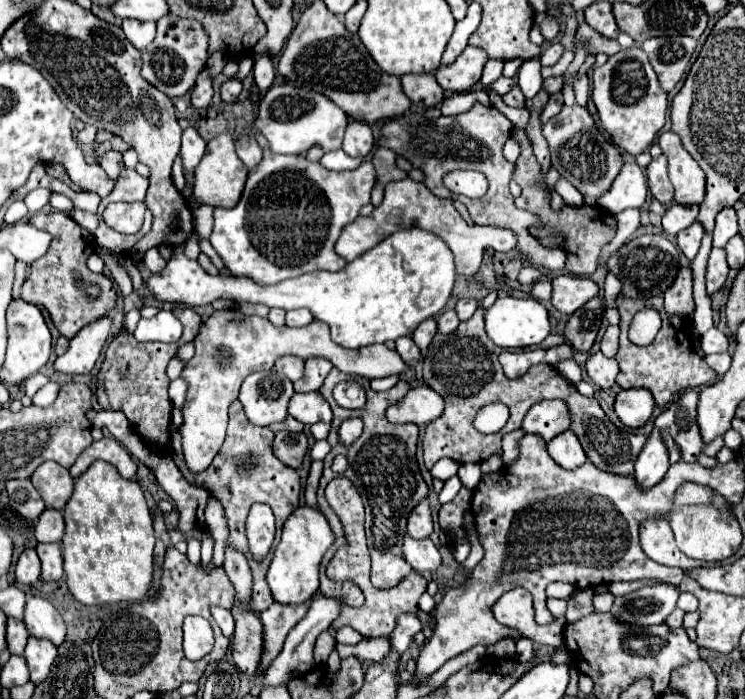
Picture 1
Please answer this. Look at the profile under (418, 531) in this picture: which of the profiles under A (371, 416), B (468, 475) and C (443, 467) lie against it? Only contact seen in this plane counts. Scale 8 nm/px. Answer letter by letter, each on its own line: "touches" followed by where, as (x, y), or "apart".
A: touches (410, 512)
B: apart
C: apart

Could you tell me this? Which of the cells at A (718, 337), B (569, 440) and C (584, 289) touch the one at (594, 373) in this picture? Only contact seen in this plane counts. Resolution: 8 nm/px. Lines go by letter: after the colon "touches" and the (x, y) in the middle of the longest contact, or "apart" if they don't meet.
A: apart
B: apart
C: apart

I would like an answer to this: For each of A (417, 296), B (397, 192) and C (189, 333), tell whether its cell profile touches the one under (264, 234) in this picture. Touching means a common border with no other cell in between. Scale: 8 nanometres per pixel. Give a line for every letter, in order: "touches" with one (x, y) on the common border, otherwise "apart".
A: touches (285, 279)
B: touches (338, 238)
C: apart

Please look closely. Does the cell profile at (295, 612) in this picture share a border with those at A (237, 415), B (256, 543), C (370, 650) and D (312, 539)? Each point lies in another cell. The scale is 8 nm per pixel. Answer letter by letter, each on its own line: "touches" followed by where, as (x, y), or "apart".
A: touches (267, 607)
B: apart
C: apart
D: touches (288, 604)

